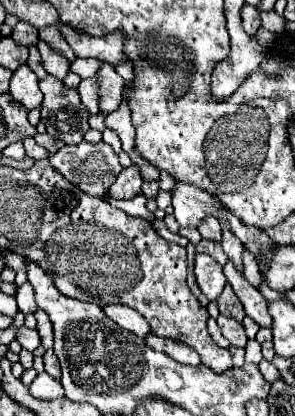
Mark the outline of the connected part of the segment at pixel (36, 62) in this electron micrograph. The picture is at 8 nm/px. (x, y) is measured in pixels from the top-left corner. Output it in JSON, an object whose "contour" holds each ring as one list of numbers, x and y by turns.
{"contour":[[31,46,31,48,29,48,29,60,27,60,27,64,29,64,29,68,31,68,31,70,37,74,37,78,39,78,39,80,47,76,47,70,43,68,41,54,39,54,37,46]]}

